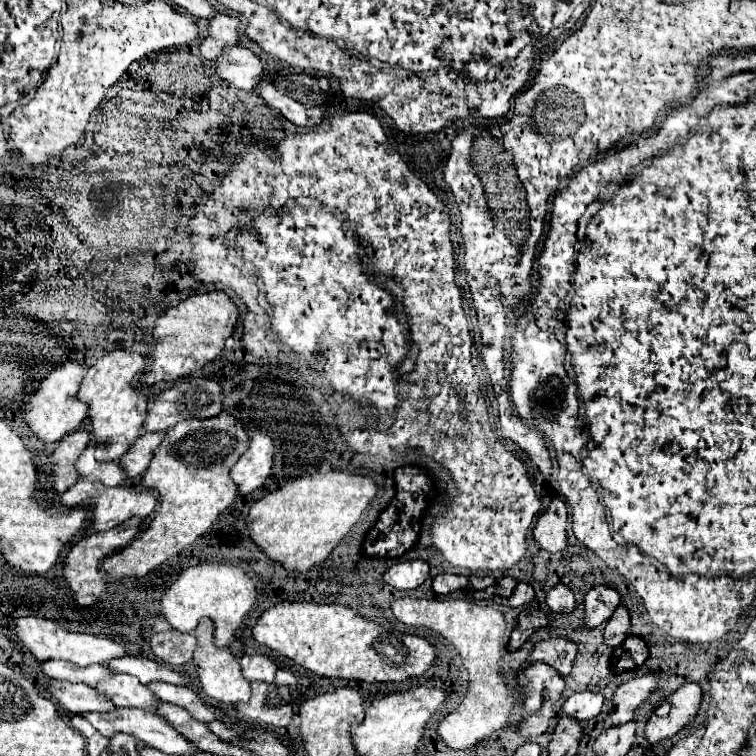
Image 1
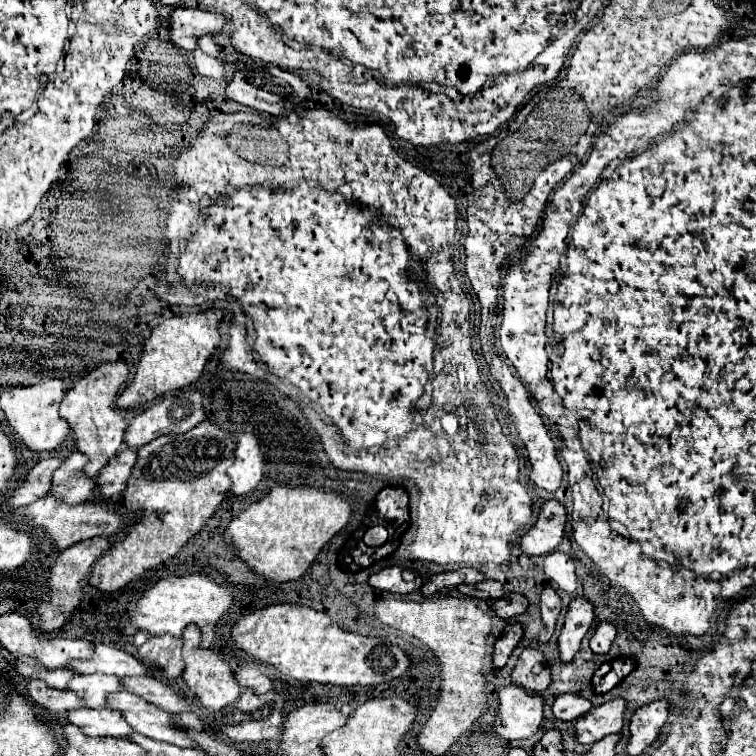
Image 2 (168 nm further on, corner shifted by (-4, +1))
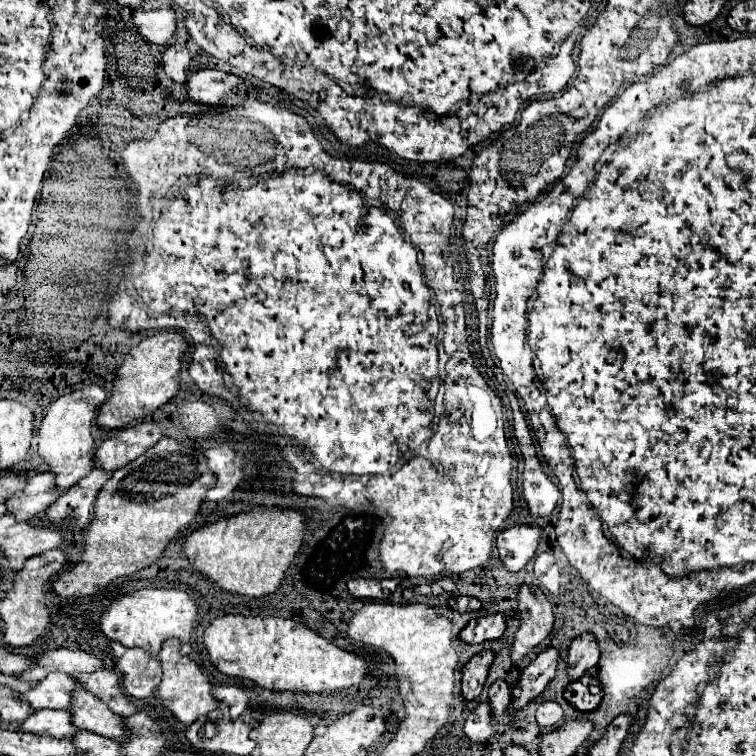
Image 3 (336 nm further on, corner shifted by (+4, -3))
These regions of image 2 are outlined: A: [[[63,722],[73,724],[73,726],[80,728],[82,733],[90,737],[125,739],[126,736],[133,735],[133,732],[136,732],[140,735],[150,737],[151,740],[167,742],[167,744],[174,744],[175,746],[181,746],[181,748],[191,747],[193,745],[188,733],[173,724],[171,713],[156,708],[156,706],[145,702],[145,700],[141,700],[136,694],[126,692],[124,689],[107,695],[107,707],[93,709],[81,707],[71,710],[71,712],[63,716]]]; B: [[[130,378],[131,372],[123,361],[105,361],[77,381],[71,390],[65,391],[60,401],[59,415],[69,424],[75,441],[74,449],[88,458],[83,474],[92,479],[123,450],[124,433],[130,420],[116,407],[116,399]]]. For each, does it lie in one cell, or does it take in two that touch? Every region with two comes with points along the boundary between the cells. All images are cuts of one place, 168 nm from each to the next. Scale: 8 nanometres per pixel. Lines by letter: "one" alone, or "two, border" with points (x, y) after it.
A: two, border (107, 707), (116, 710), (133, 731)
B: one

